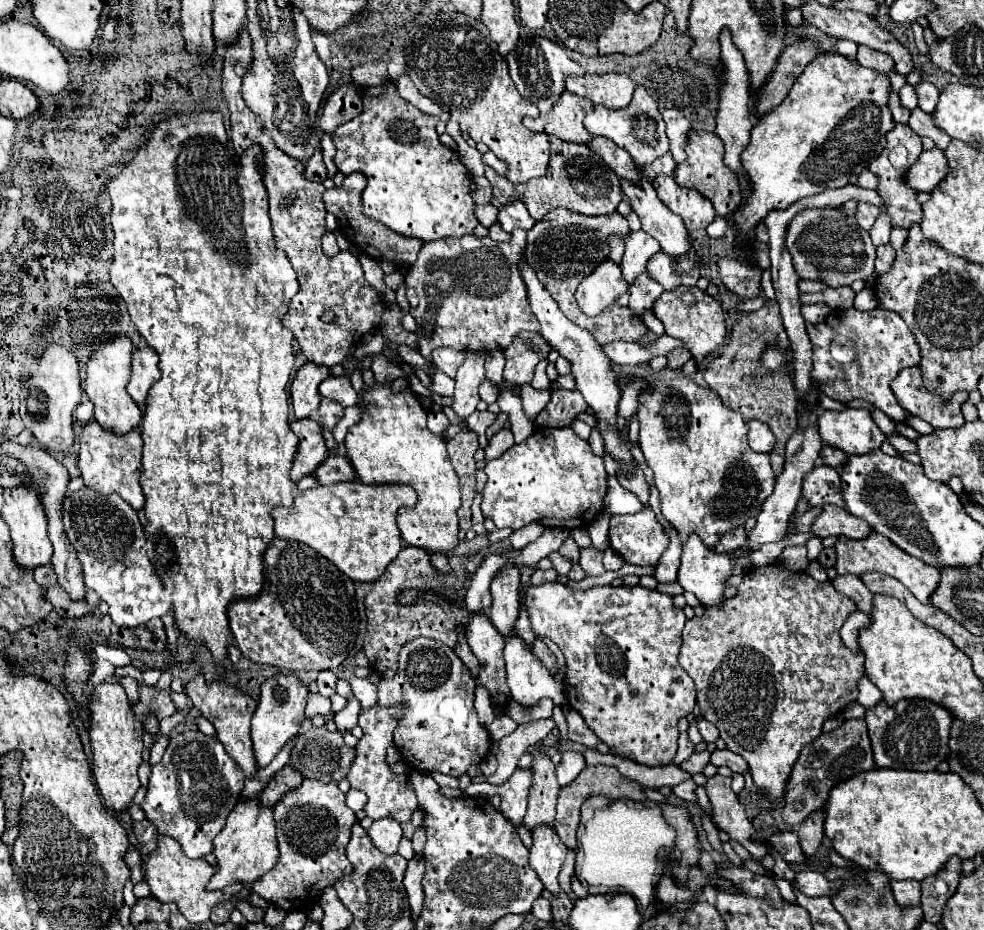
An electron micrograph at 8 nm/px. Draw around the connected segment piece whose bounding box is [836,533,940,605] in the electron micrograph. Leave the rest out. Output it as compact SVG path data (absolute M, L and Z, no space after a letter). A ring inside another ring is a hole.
M872 533L870 537L866 539L848 539L848 537L838 537L838 543L836 543L836 553L838 553L838 559L836 559L836 571L838 575L862 575L866 571L878 571L878 573L884 573L884 575L890 575L894 579L898 579L906 589L910 589L914 593L914 597L918 601L922 601L924 605L930 603L930 593L934 593L934 589L938 587L938 581L940 581L940 569L934 569L926 563L922 563L920 559L916 557L910 557L908 553L902 553L902 549L894 547L894 543L886 537L882 537L880 533Z

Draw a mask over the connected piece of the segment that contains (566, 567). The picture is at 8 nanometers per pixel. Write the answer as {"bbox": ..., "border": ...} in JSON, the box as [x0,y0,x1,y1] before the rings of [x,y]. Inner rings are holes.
{"bbox":[550,553,572,575],"border":[[[550,553],[550,559],[552,559],[552,564],[560,575],[568,575],[568,573],[570,573],[570,569],[572,569],[570,559],[562,557],[560,553]]]}

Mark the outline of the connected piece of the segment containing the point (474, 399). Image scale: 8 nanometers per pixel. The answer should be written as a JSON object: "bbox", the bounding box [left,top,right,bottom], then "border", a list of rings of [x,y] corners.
{"bbox":[444,353,486,441],"border":[[[466,353],[466,359],[456,375],[456,389],[454,389],[454,403],[452,409],[460,417],[460,423],[452,423],[444,431],[444,441],[464,431],[466,419],[470,413],[476,411],[476,405],[480,401],[478,397],[478,385],[486,379],[484,369],[484,353]]]}

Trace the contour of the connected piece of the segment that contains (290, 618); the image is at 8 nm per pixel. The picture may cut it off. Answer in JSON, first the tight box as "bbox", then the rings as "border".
{"bbox":[230,539,358,671],"border":[[[274,539],[274,543],[264,553],[264,577],[266,585],[256,599],[236,601],[230,605],[230,629],[236,647],[254,663],[274,665],[282,671],[336,671],[346,657],[354,651],[354,641],[358,637],[358,609],[354,583],[342,571],[338,571],[328,559],[318,555],[304,543]]]}

